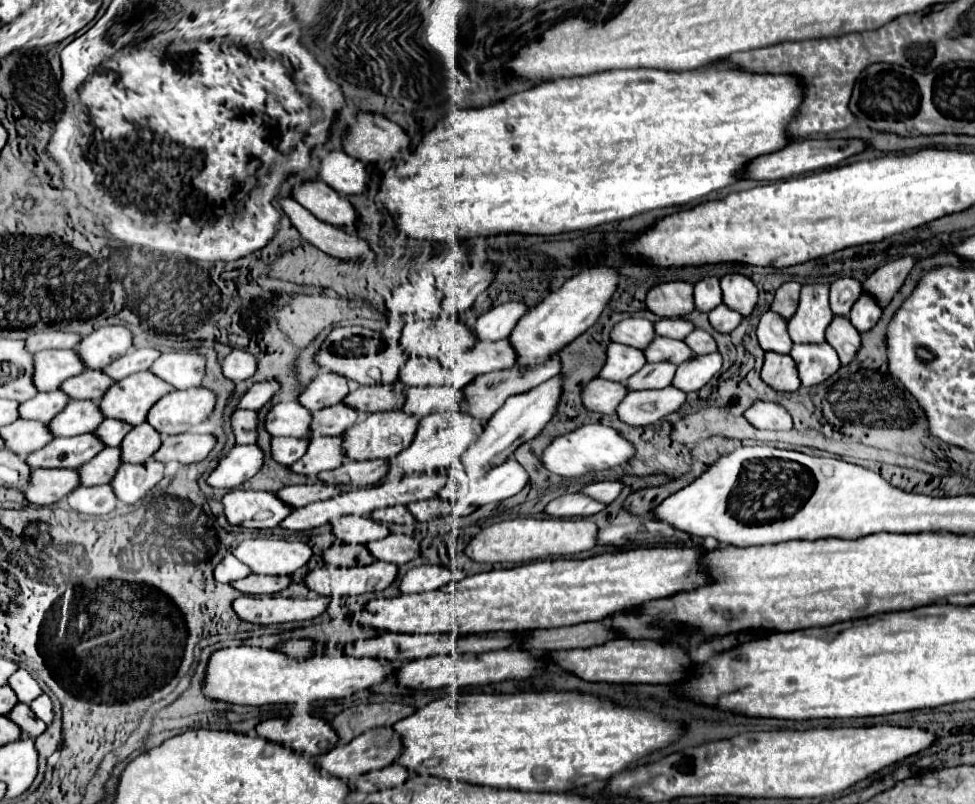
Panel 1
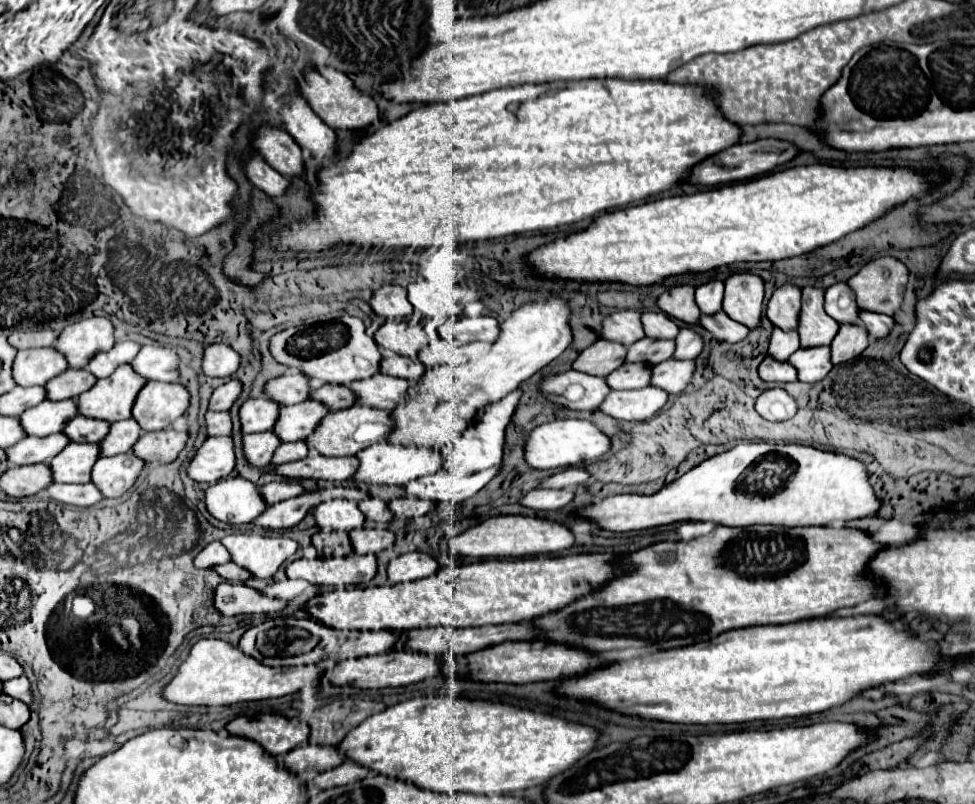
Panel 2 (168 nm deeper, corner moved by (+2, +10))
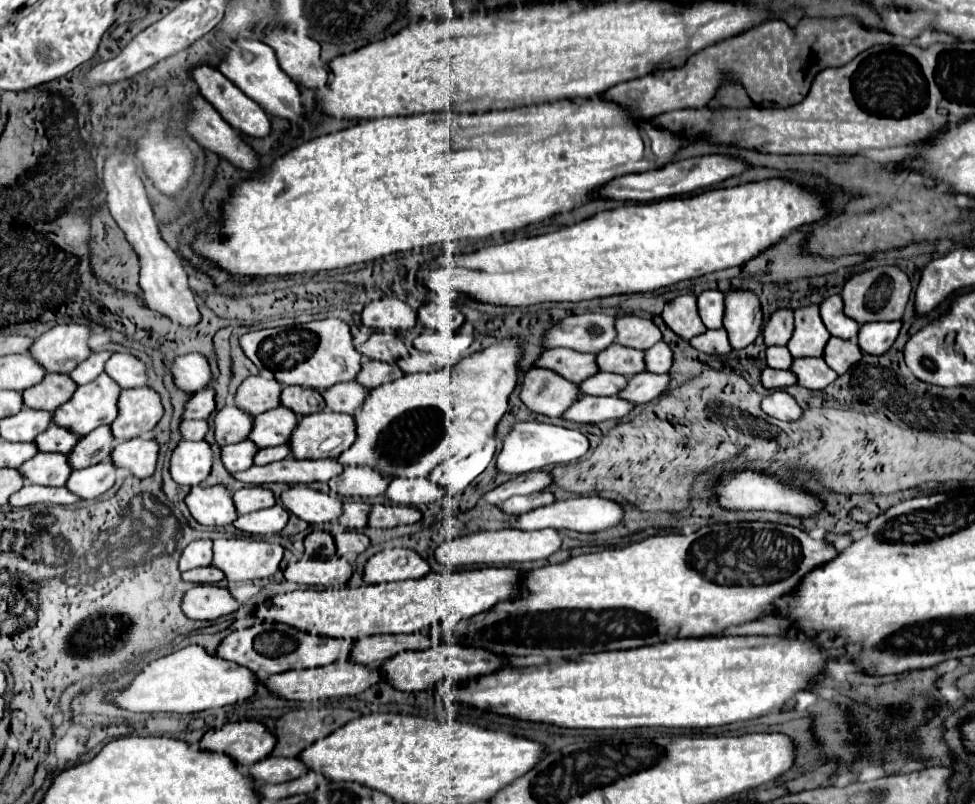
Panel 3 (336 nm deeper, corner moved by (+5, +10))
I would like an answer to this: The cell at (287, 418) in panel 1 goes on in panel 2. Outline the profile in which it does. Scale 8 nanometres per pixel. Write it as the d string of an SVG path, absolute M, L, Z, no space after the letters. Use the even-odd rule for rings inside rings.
M247 399L241 405L241 427L243 433L271 431L279 419L281 405L273 399Z

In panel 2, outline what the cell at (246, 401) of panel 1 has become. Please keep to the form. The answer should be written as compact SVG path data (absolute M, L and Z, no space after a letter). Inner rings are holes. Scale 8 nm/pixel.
M231 379L229 383L217 387L213 391L213 397L211 397L211 403L209 403L209 409L211 411L225 411L225 409L231 409L231 405L239 399L243 391L243 383L239 379Z

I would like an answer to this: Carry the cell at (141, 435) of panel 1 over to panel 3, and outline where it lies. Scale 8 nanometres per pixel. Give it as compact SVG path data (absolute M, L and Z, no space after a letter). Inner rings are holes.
M108 425L98 427L90 435L78 439L74 449L68 453L68 465L72 469L84 469L96 463L102 463L108 459L112 447L114 447L114 437Z

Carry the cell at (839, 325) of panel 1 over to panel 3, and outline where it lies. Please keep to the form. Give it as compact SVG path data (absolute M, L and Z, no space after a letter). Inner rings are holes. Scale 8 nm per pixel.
M830 339L824 351L824 361L838 373L844 375L854 363L862 359L862 351L856 341L842 341L842 339Z

